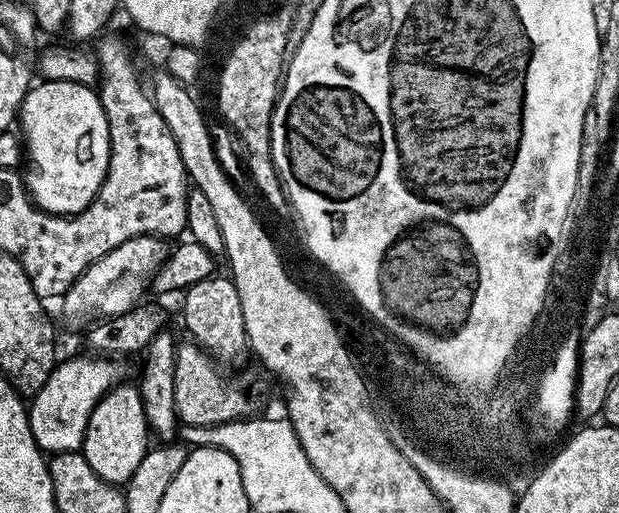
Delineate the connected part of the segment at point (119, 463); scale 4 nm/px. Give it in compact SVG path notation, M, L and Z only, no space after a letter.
M119 385L113 387L92 409L92 417L88 417L88 425L86 426L86 435L82 439L81 453L88 461L88 465L92 465L92 469L104 481L115 485L125 485L132 477L132 473L136 473L136 465L140 465L140 461L145 457L148 450L148 428L146 418L144 417L144 405L142 404L142 393L137 386L126 387L127 385Z

